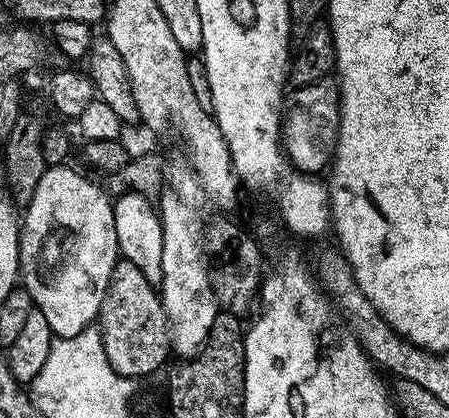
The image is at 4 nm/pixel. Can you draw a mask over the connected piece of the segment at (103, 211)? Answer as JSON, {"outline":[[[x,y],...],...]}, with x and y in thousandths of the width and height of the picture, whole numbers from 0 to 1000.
{"outline":[[[158,392],[111,395],[107,407],[94,419],[94,428],[85,428],[85,447],[76,457],[69,481],[60,483],[56,505],[49,510],[49,545],[45,550],[45,648],[49,656],[49,687],[58,696],[67,696],[71,708],[71,727],[78,737],[94,744],[94,754],[102,754],[102,773],[111,773],[111,792],[118,809],[127,806],[163,806],[174,801],[174,792],[198,785],[220,761],[223,737],[232,722],[232,708],[241,694],[241,679],[249,665],[249,651],[261,624],[269,622],[267,593],[263,591],[263,562],[254,553],[254,505],[249,502],[254,481],[245,469],[238,471],[209,435],[196,423],[185,423],[169,404],[158,404]]]}

